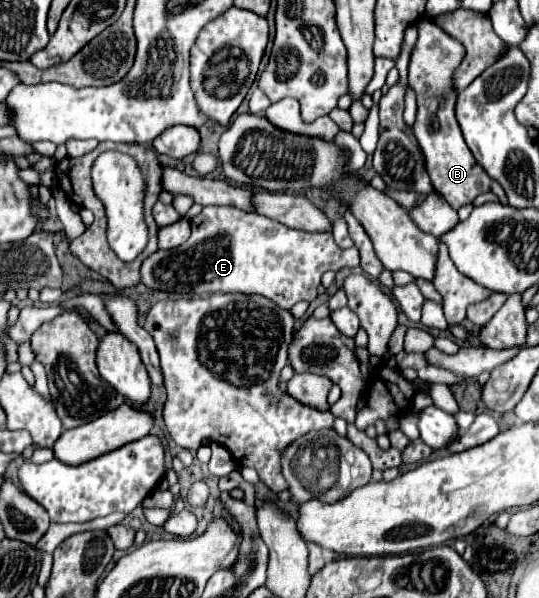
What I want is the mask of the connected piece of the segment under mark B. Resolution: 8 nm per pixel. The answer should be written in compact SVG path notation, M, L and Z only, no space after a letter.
M421 18L417 22L417 30L419 38L411 50L411 60L409 60L409 86L417 94L417 118L413 124L413 132L425 154L425 166L433 190L441 194L455 210L459 210L465 204L471 204L475 196L489 190L499 198L501 204L507 204L507 196L501 184L491 180L487 172L479 168L479 164L473 160L473 154L467 148L461 136L461 128L455 120L457 92L451 88L451 72L455 72L459 60L463 60L463 46L457 40L451 40L429 18Z

